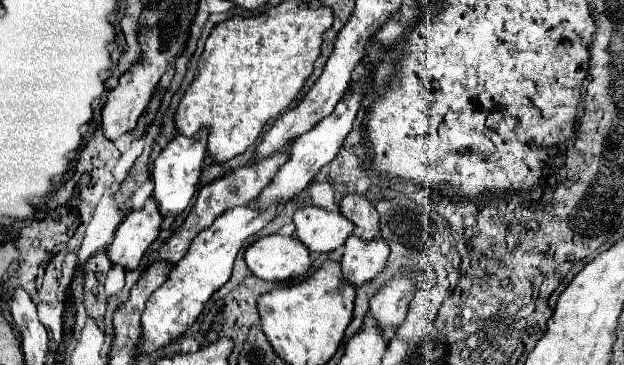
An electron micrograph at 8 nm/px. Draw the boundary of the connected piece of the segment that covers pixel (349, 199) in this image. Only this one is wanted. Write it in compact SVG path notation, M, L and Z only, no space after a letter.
M346 194L340 202L340 212L354 222L356 234L362 240L372 240L378 234L378 212L370 200L360 194Z

